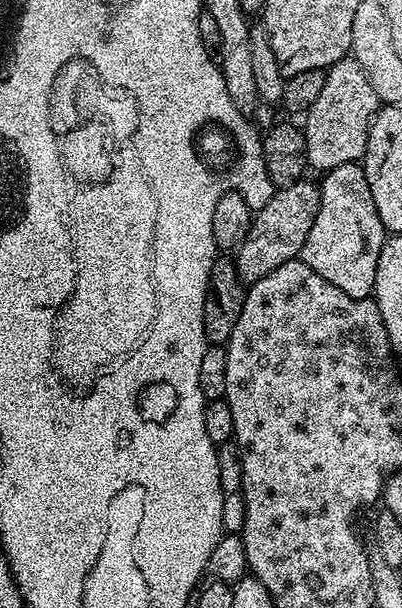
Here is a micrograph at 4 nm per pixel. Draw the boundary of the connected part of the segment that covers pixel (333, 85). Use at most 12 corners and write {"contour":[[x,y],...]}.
{"contour":[[364,68],[326,70],[305,111],[306,160],[318,172],[366,157],[380,109]]}

